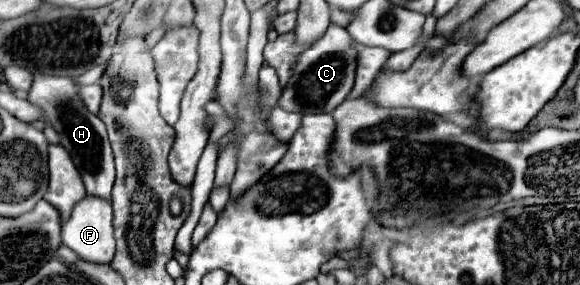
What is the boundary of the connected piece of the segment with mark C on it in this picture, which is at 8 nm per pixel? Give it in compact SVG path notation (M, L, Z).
M331 24L321 40L309 46L297 60L293 68L293 76L289 78L283 94L279 98L279 106L287 112L299 114L329 114L333 112L353 90L355 86L355 70L357 70L357 50L355 40L347 34L345 28Z

